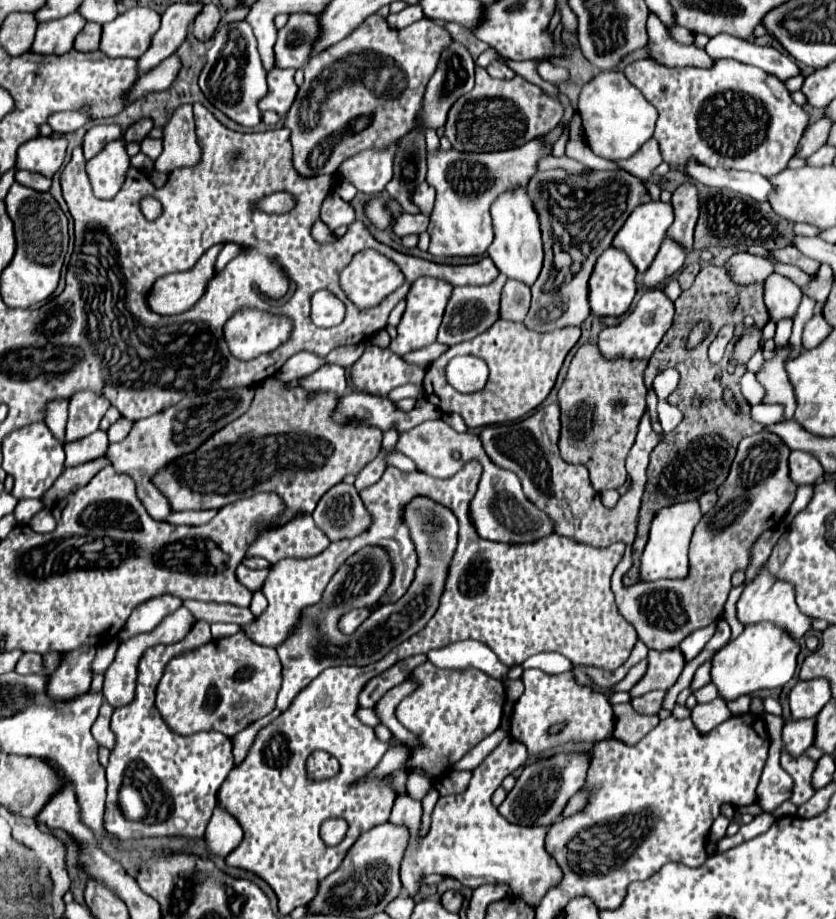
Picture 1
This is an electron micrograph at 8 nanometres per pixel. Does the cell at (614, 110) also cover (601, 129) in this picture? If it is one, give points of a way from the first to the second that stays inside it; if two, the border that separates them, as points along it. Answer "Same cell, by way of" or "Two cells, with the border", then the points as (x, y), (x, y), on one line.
Same cell, by way of (618, 122)

